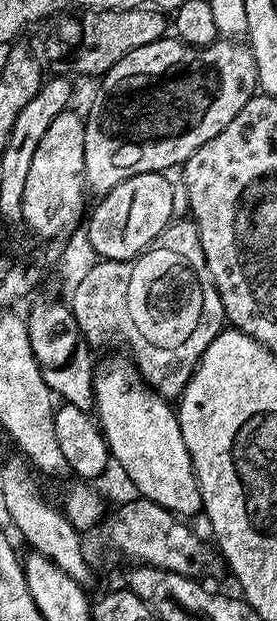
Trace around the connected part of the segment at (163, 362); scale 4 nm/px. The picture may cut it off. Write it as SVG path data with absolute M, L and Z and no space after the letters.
M142 253L127 261L95 261L96 264L83 274L73 288L68 307L81 337L89 347L112 344L116 336L122 336L122 342L130 350L135 371L142 381L163 398L174 400L186 387L203 353L198 350L199 354L190 354L190 346L186 346L186 342L182 342L182 350L178 350L178 346L154 346L154 342L138 330L138 322L134 322L134 314L130 314L130 278L134 278L138 262L142 262Z

